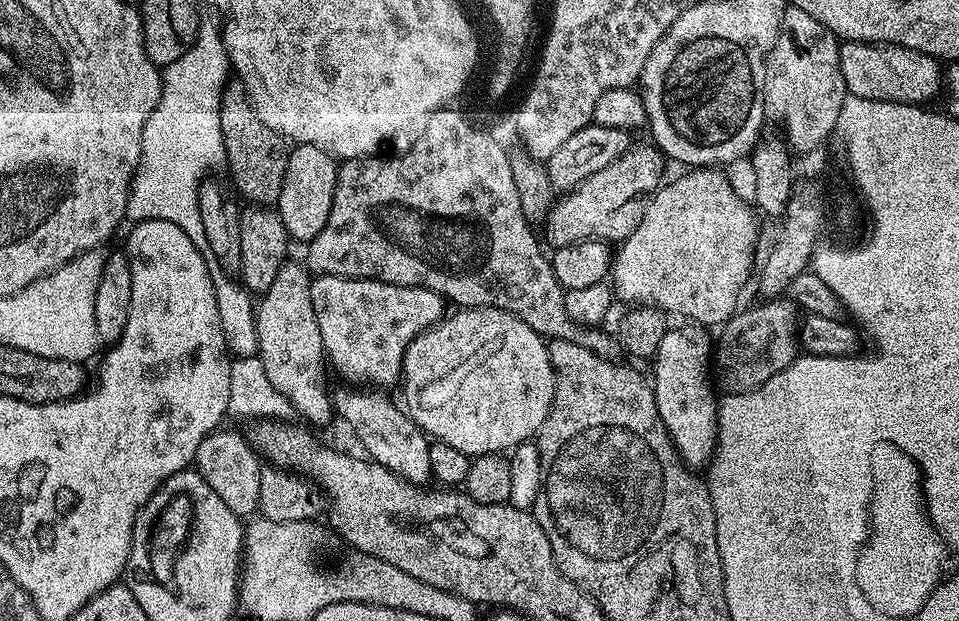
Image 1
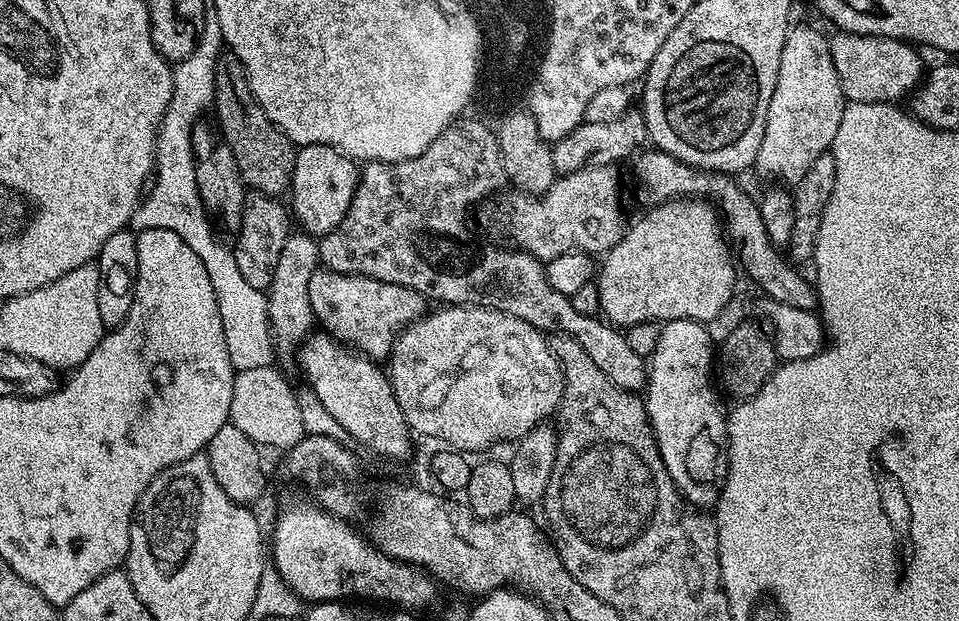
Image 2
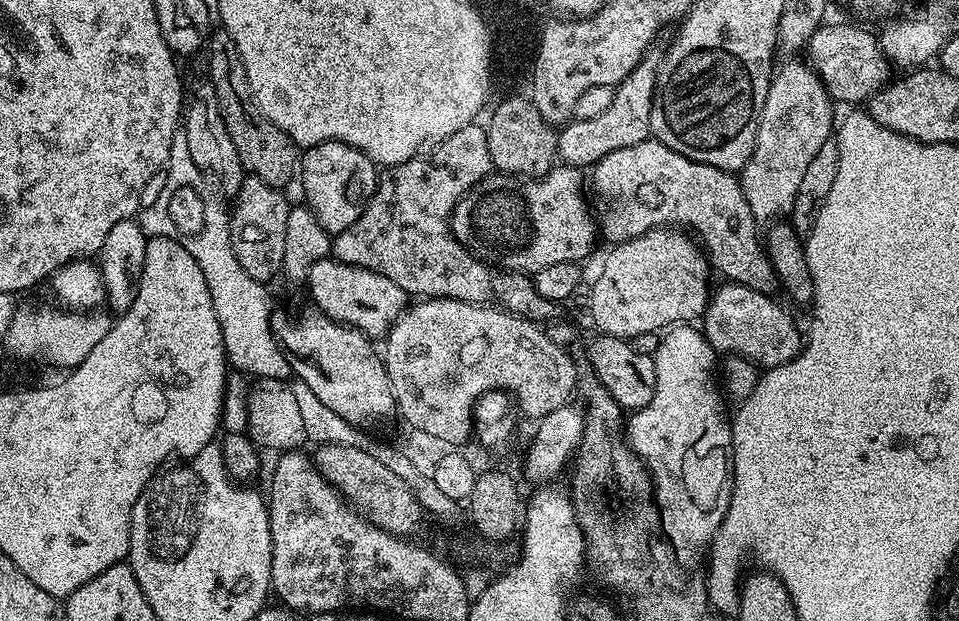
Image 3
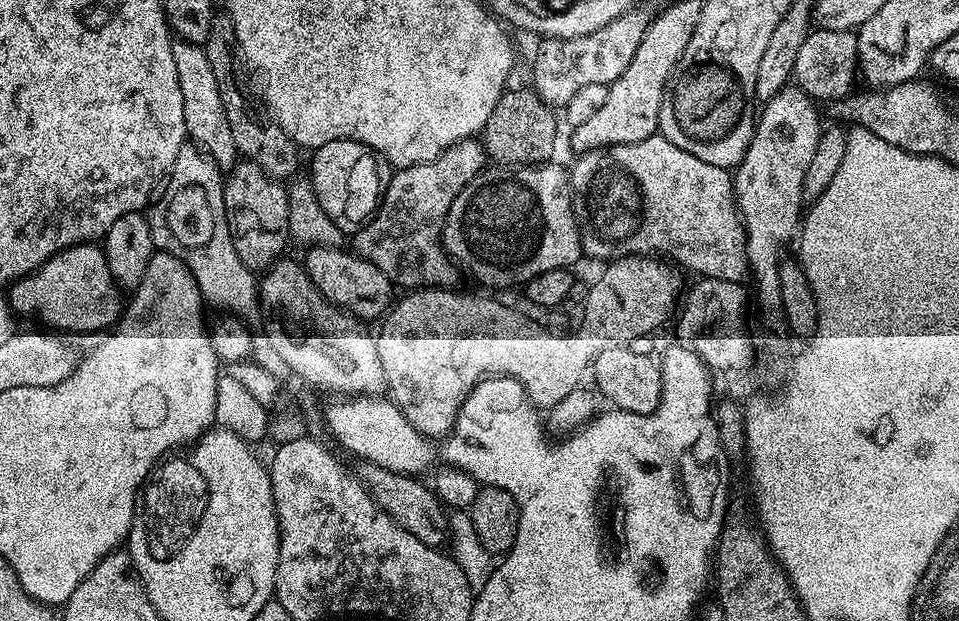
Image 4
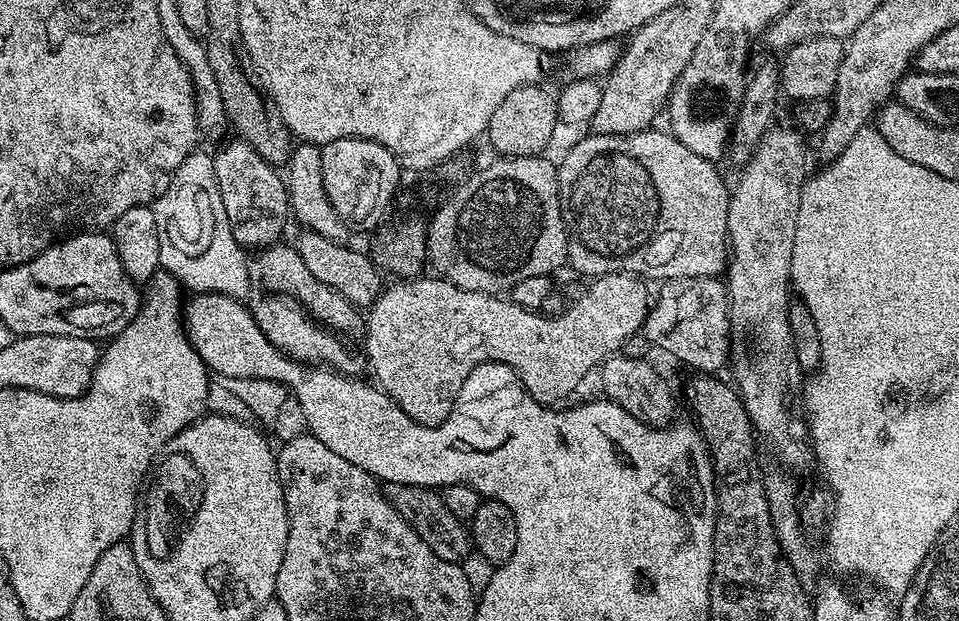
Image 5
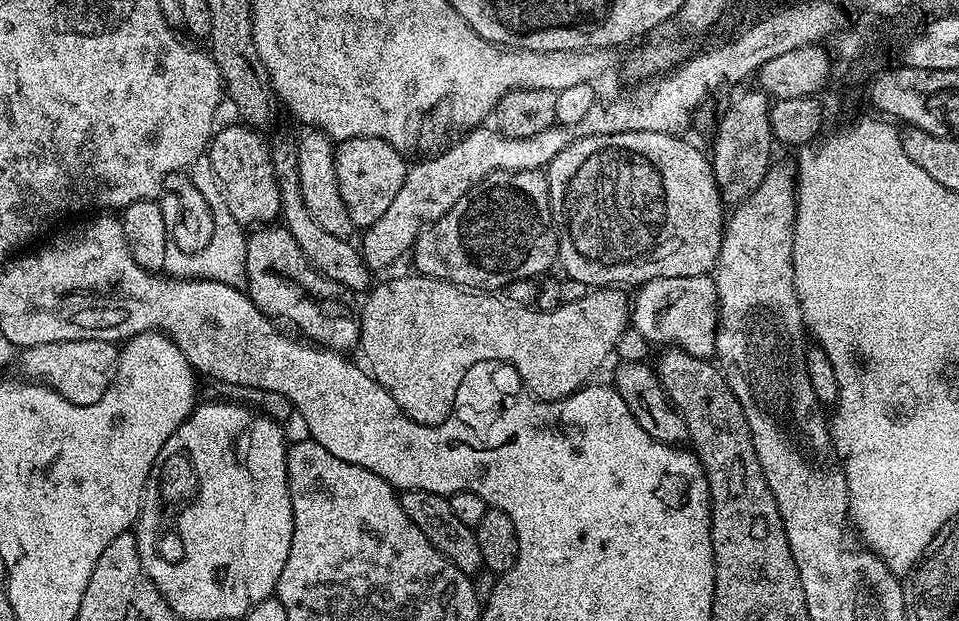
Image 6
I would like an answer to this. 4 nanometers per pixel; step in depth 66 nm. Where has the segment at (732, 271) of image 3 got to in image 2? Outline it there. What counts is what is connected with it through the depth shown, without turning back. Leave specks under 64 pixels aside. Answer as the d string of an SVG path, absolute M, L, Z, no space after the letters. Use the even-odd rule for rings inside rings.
M659 150L641 151L635 157L636 165L632 172L636 175L636 200L643 206L665 204L677 198L707 198L718 209L722 217L722 227L726 239L738 261L739 267L764 291L769 300L794 306L798 310L813 310L817 307L818 297L815 283L808 280L787 259L783 260L776 245L770 242L766 234L766 226L762 222L759 203L748 192L743 192L735 184L733 177L718 172L706 172L699 168L691 168L689 164L681 164L678 158Z

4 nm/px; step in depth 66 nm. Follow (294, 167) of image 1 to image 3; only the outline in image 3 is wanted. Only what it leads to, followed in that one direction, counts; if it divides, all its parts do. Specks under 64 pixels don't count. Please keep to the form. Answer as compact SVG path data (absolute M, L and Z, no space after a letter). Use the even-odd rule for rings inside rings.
M327 140L310 144L303 149L298 160L298 184L304 187L303 203L318 218L318 226L335 234L354 226L362 214L366 197L375 192L378 168L371 158L349 144Z

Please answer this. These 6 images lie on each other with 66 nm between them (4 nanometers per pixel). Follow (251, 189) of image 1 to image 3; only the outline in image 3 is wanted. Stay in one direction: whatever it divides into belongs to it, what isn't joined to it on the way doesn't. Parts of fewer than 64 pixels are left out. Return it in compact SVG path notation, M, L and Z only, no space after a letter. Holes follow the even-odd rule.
M223 30L216 31L206 41L208 68L212 71L210 83L216 92L222 118L226 118L226 130L230 130L230 138L234 138L238 158L242 158L242 166L247 175L256 176L272 188L287 189L287 184L291 180L293 183L298 172L298 145L278 126L274 126L274 122L270 122L270 118L262 114L262 110L258 110L252 100L246 70L234 46L234 38L230 38L230 34Z

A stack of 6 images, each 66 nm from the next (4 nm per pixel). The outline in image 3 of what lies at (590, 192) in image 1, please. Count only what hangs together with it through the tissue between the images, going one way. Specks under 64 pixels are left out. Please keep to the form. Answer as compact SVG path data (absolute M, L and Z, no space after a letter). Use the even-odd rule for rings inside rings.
M553 166L545 176L535 178L525 178L523 176L509 176L507 174L489 174L482 182L474 185L465 196L460 199L452 211L452 233L454 238L467 250L472 253L477 260L482 260L486 264L491 264L493 268L499 268L506 272L523 272L525 274L535 274L538 270L546 270L546 266L555 266L558 262L570 262L571 260L583 261L583 256L588 256L592 252L592 247L598 241L598 224L594 219L593 209L584 201L584 192L580 189L581 169L569 168L567 166Z

